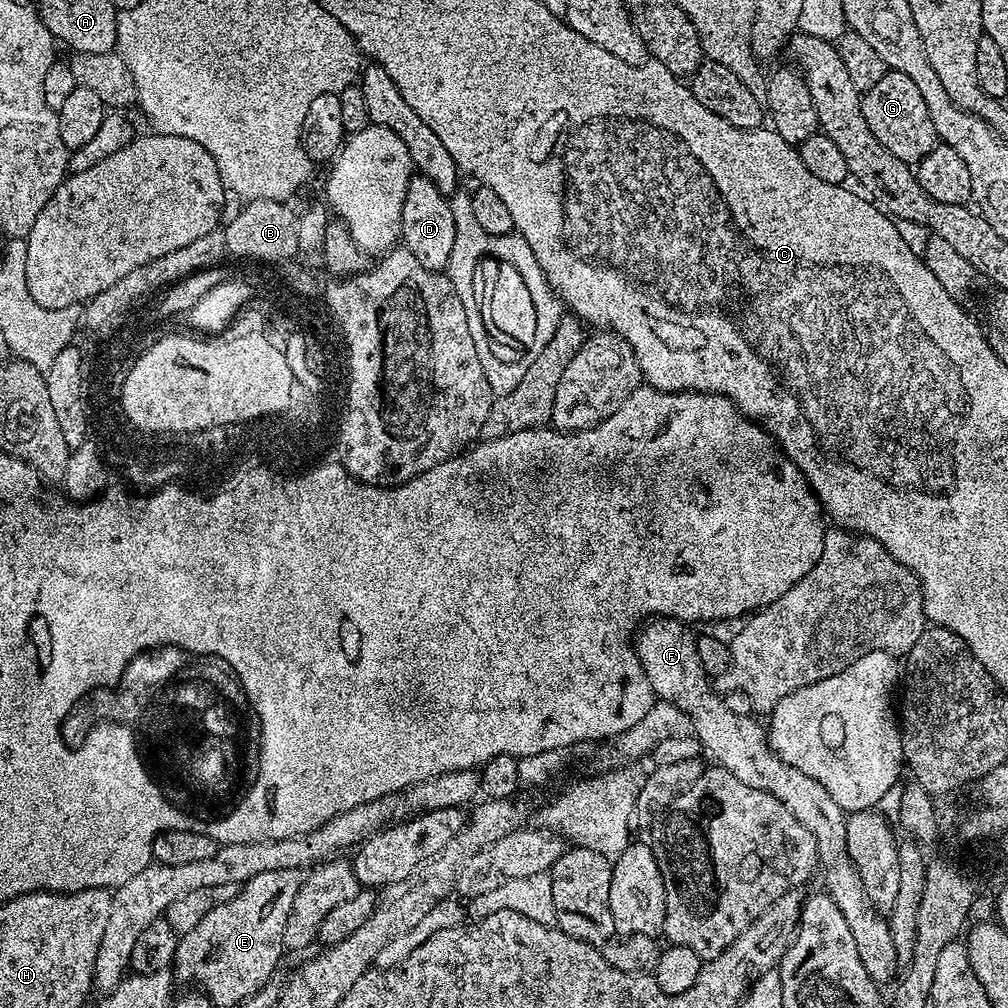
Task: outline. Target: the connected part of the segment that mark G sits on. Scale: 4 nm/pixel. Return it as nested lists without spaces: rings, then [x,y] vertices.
[[[893,71],[885,76],[878,86],[863,93],[862,103],[864,117],[874,138],[878,138],[878,142],[882,142],[882,146],[890,150],[894,158],[903,160],[909,166],[916,166],[936,151],[938,137],[928,103],[922,96],[922,90],[918,90],[918,86],[914,86],[906,74]]]

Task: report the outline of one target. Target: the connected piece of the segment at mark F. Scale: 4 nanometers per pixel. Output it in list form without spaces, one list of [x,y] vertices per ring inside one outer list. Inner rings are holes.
[[[657,616],[649,619],[635,633],[634,647],[640,659],[643,679],[650,682],[653,693],[659,699],[669,700],[692,719],[692,731],[696,739],[699,740],[701,749],[705,753],[709,752],[716,759],[713,761],[719,767],[730,770],[730,774],[734,774],[734,778],[746,782],[746,786],[754,786],[758,790],[768,792],[774,798],[778,798],[798,818],[798,822],[802,822],[802,826],[806,826],[806,830],[810,830],[810,834],[814,834],[818,845],[819,863],[826,871],[832,872],[828,876],[827,893],[838,906],[838,910],[842,910],[842,918],[846,918],[846,926],[850,926],[850,934],[854,934],[854,942],[858,946],[858,956],[862,958],[866,972],[870,974],[872,980],[876,981],[877,985],[884,986],[884,983],[898,970],[894,938],[888,928],[888,920],[870,910],[866,903],[862,878],[858,874],[856,863],[850,858],[846,846],[846,813],[844,809],[838,806],[838,802],[834,802],[834,798],[830,798],[830,794],[821,784],[814,782],[814,778],[802,774],[800,770],[794,770],[789,764],[783,764],[772,753],[772,749],[768,747],[766,728],[763,723],[759,724],[756,718],[735,716],[730,714],[730,710],[726,710],[723,699],[719,695],[716,697],[712,693],[711,686],[708,685],[711,684],[710,678],[702,670],[702,662],[698,662],[696,636],[693,633],[688,633],[688,627],[689,625],[685,621],[678,620],[675,616]]]

